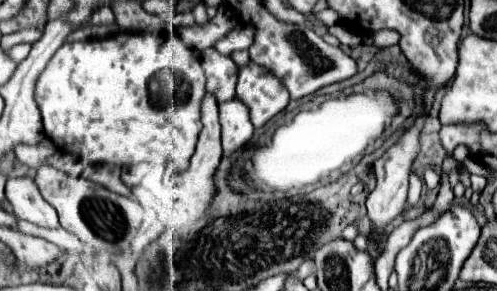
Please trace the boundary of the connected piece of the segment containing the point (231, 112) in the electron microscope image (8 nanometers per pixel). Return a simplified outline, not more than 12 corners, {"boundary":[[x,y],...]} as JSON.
{"boundary":[[240,100],[220,104],[224,158],[250,142],[254,126]]}

